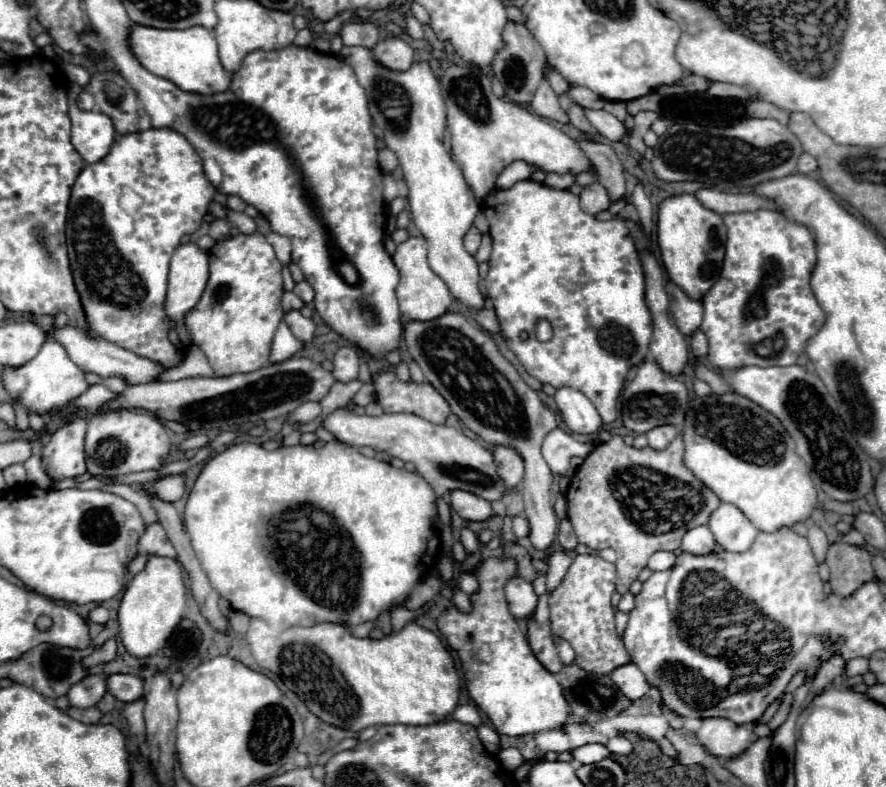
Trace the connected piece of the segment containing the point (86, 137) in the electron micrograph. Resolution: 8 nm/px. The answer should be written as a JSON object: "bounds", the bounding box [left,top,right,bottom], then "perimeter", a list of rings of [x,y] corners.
{"bounds":[70,104,114,164],"perimeter":[[[70,104],[70,120],[72,146],[84,162],[92,164],[106,156],[114,142],[114,126],[110,124],[110,118],[98,110],[84,112],[76,104]]]}

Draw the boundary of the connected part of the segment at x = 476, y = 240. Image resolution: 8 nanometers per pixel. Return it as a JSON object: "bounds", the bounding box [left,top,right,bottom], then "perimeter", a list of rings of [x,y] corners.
{"bounds":[464,226,480,254],"perimeter":[[[472,226],[472,228],[464,234],[464,248],[466,248],[470,254],[476,254],[478,246],[480,246],[480,232],[478,232],[476,226]]]}

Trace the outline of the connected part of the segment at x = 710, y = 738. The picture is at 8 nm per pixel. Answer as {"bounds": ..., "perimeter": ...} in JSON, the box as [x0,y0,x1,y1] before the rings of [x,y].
{"bounds":[696,718,758,760],"perimeter":[[[726,718],[702,720],[696,736],[710,754],[724,760],[740,756],[758,740],[758,736],[748,726],[738,726]]]}

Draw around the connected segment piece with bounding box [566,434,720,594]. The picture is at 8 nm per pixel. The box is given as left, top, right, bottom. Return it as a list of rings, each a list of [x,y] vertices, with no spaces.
[[[614,434],[586,456],[570,480],[566,500],[568,520],[578,536],[576,555],[595,553],[600,548],[614,551],[616,559],[606,560],[618,570],[614,592],[626,594],[654,552],[676,550],[682,536],[690,528],[706,524],[710,512],[720,504],[718,496],[682,464],[682,454],[680,434],[664,450],[650,446],[638,450]]]

